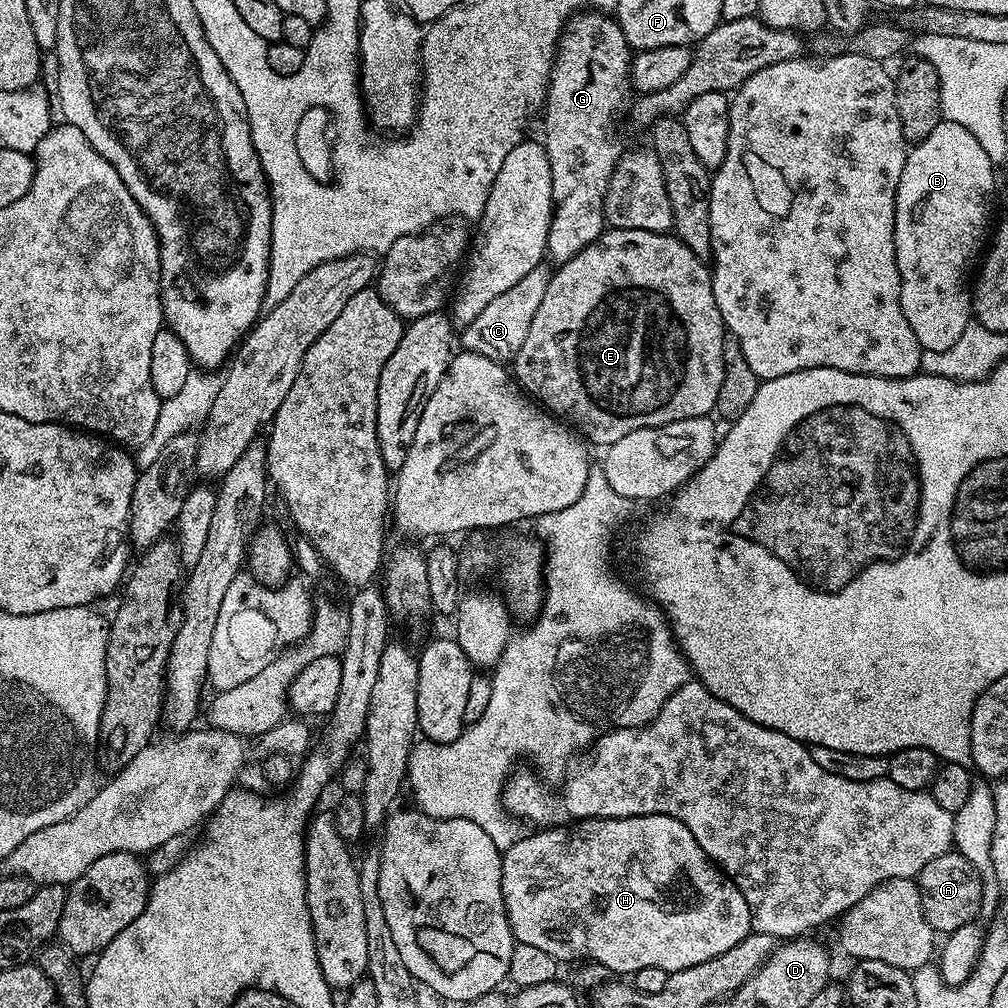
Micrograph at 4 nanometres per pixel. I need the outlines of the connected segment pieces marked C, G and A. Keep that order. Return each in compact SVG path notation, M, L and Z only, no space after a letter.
M539 266L530 270L524 278L519 279L514 286L510 286L510 290L506 290L506 294L498 294L498 298L494 298L494 302L490 302L490 306L486 306L486 310L482 310L482 314L478 314L478 318L474 318L474 322L463 325L460 340L465 349L470 352L477 352L491 360L501 362L511 361L522 346L522 342L526 342L526 333L530 330L530 322L534 322L534 313L538 311L538 306L542 302L542 294L546 294L546 286L550 279L549 269Z
M581 10L569 16L560 33L560 40L556 43L548 94L542 108L542 151L548 159L552 183L552 221L548 227L546 256L549 261L553 260L553 265L566 263L578 250L596 240L605 231L604 193L622 155L616 119L623 108L625 111L630 100L628 66L633 55L633 49L626 42L626 34L622 34L620 29L620 21L599 10Z
M950 850L930 862L920 871L918 877L920 897L926 914L926 922L930 922L933 932L949 934L975 921L980 915L982 902L982 882L980 875L962 858L959 852Z

